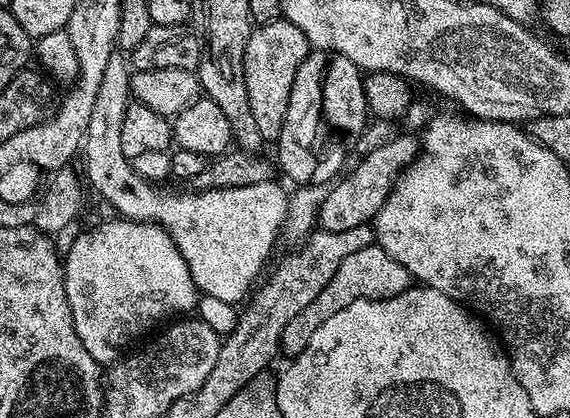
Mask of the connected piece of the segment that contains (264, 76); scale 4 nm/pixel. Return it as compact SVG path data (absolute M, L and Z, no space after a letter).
M283 20L256 26L250 40L246 40L246 96L250 98L250 112L254 112L254 120L258 120L258 132L262 132L265 143L275 143L280 137L286 108L290 104L290 88L294 88L294 76L298 76L298 68L309 53L306 36L294 28L294 24Z

